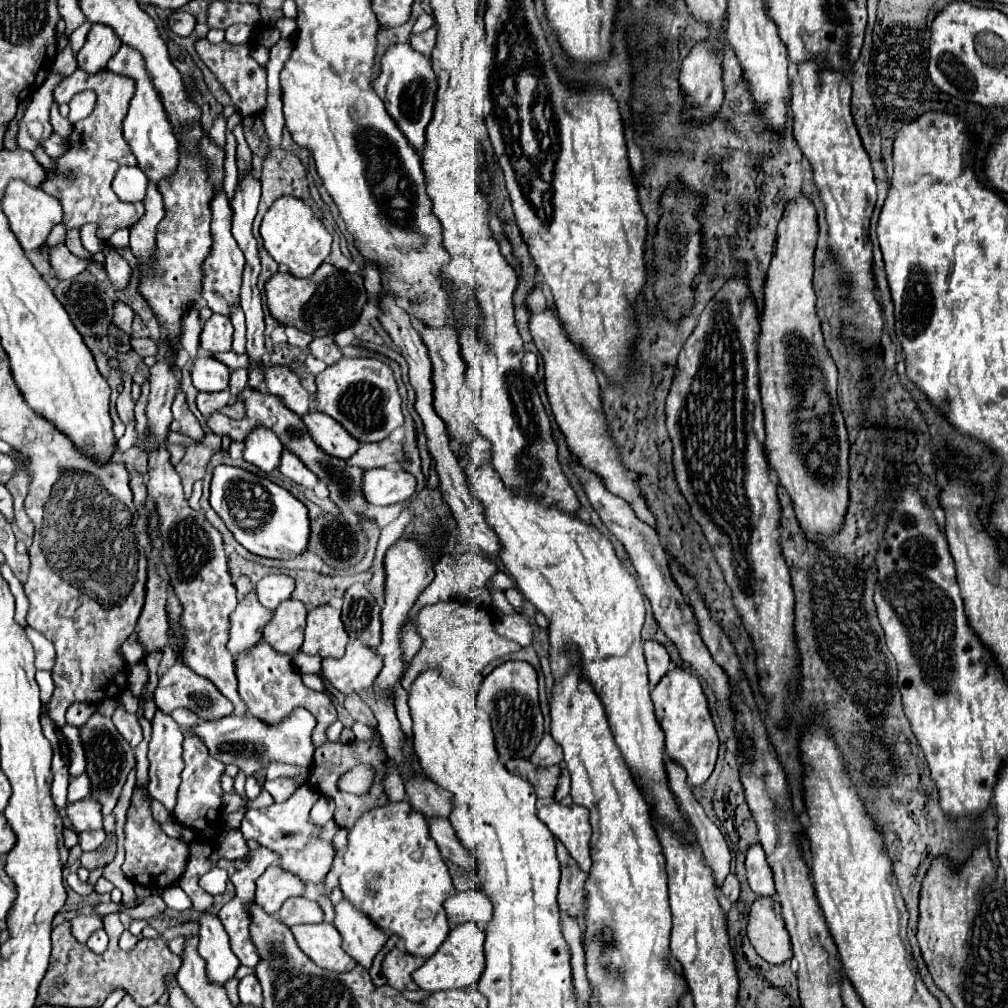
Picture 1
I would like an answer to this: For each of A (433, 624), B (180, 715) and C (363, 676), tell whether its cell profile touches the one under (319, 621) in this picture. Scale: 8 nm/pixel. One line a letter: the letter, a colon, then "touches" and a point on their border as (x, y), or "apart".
A: apart
B: apart
C: touches (341, 656)

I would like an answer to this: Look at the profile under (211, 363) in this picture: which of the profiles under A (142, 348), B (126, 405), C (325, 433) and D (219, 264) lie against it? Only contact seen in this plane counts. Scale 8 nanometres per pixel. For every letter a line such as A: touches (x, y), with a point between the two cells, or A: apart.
A: apart
B: apart
C: apart
D: apart

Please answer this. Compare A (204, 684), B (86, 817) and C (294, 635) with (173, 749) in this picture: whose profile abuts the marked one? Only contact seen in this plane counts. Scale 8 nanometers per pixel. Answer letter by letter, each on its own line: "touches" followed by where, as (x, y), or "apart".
A: touches (164, 711)
B: apart
C: apart

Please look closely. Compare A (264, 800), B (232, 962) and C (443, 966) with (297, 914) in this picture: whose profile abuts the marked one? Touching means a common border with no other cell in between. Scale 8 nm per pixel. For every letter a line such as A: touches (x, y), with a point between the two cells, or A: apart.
A: apart
B: apart
C: apart

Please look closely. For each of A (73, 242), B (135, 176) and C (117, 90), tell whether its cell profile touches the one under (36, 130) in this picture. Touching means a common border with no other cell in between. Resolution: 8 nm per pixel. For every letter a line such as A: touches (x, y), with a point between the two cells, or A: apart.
A: apart
B: apart
C: touches (55, 87)

